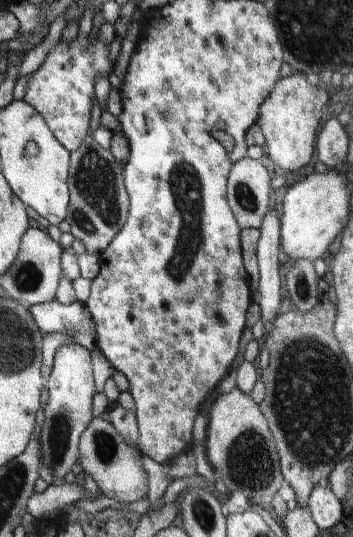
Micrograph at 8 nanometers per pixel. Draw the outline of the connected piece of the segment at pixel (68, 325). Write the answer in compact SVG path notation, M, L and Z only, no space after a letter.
M54 299L48 303L26 306L26 309L34 317L40 335L66 333L90 352L99 349L94 321L85 304L77 301L71 305L62 305Z

